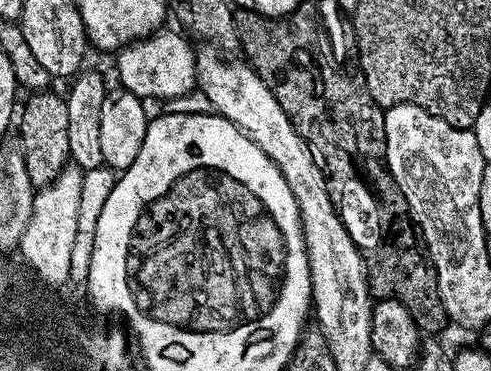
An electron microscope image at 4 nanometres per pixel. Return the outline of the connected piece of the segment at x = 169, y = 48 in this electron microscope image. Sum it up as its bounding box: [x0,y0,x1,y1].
[117,31,199,99]

